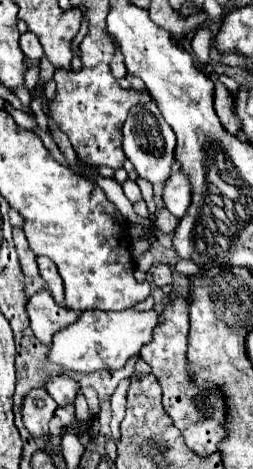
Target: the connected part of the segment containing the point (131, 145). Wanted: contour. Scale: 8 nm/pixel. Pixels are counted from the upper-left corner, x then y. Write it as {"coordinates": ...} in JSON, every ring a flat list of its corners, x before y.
{"coordinates":[[151,100,147,104,137,104,135,108,131,108,123,128,125,128,123,152,127,160,133,162,139,178,145,178,151,184,165,184,171,176,171,166,175,162,175,132,163,120,157,104]]}

